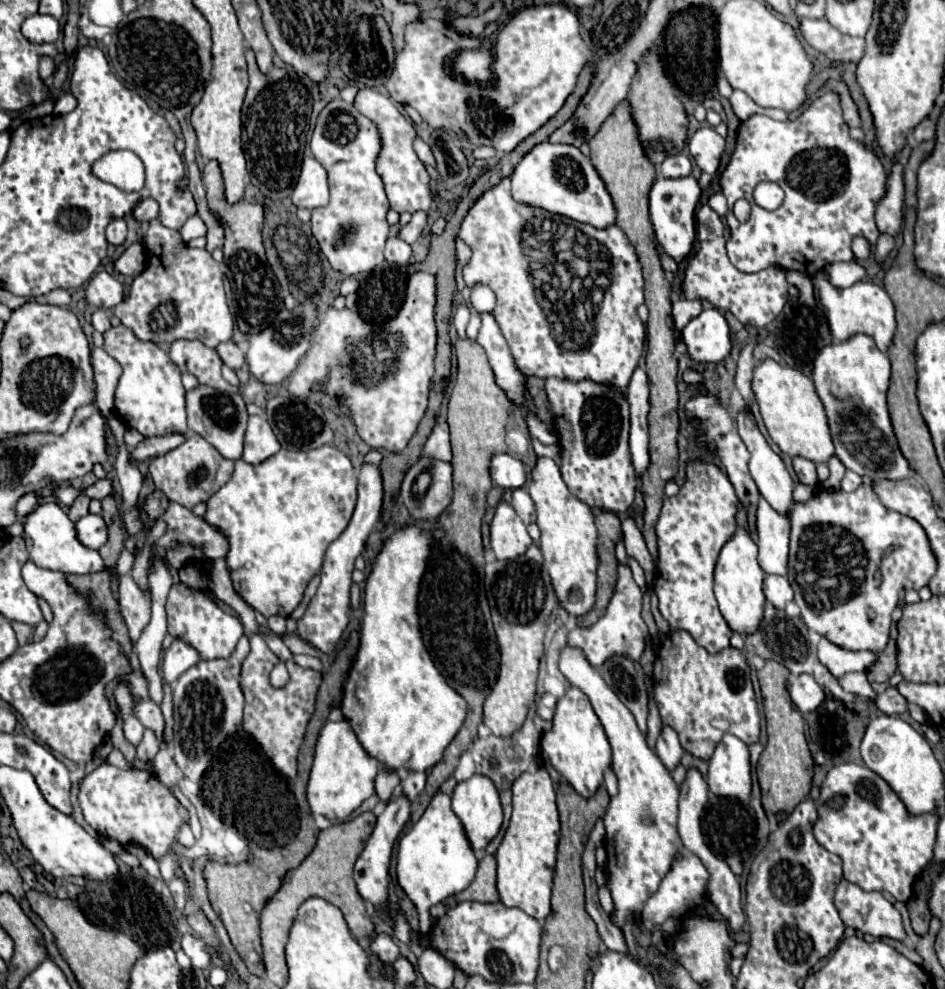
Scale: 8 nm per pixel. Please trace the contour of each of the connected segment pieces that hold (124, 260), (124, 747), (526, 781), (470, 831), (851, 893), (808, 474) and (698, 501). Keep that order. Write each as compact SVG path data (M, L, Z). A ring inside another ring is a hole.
M134 242L126 248L126 252L116 260L114 268L122 274L122 276L138 276L144 268L146 268L146 248L142 242Z
M116 707L114 710L114 713L117 716L116 720L116 726L114 726L114 730L110 732L110 740L112 742L112 746L114 748L118 748L122 754L124 754L124 758L130 762L130 760L134 760L136 758L136 748L126 740L123 732L123 719L121 715L119 714L119 710Z
M542 768L536 774L524 772L512 786L514 810L510 826L498 846L498 892L504 906L514 906L544 922L550 914L552 876L556 864L556 846L560 840L560 822L556 810L556 791L548 772Z
M474 774L472 778L456 784L454 794L452 794L452 810L462 820L464 830L466 830L468 840L474 850L484 848L498 834L498 830L502 826L502 806L500 806L498 790L496 790L494 782L482 774Z
M840 880L834 904L836 904L840 918L846 926L860 930L864 934L870 934L874 938L894 938L894 940L900 940L900 942L906 940L906 932L902 928L900 912L880 892L864 892L860 886L856 886L848 880Z
M796 456L792 462L794 462L794 472L796 472L796 476L802 484L818 486L818 476L816 476L816 464L814 462L810 462L806 458L800 458L800 456Z
M692 460L686 464L684 486L674 498L664 500L664 506L656 524L660 554L658 554L658 578L654 582L654 592L660 598L660 612L670 622L672 630L680 630L680 628L688 630L692 638L712 654L720 652L722 646L730 646L730 636L732 636L732 630L728 630L728 624L724 622L718 610L718 604L712 592L712 582L714 582L714 564L718 560L718 554L722 546L736 532L736 512L738 512L738 498L726 474L720 472L720 468L712 462Z

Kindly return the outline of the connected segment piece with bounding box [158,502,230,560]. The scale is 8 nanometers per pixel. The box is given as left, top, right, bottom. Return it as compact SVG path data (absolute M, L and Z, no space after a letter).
M170 502L162 518L166 520L168 530L158 540L160 548L172 548L178 542L186 542L192 546L200 546L210 560L218 560L228 554L230 546L226 534L220 528L208 524L204 518L194 516L192 510Z

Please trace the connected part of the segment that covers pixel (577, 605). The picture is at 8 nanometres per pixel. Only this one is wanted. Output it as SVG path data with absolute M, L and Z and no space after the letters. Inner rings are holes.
M538 458L538 464L532 470L528 492L534 500L538 514L536 524L541 532L539 547L544 559L541 568L548 570L560 606L572 616L584 616L592 610L596 600L598 532L594 524L594 514L584 502L570 494L560 476L560 468L552 458Z

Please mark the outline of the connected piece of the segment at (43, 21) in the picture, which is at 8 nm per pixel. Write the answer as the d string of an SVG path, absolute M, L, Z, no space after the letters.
M34 14L22 24L22 34L32 44L44 44L44 42L56 42L60 36L60 24L52 16Z

